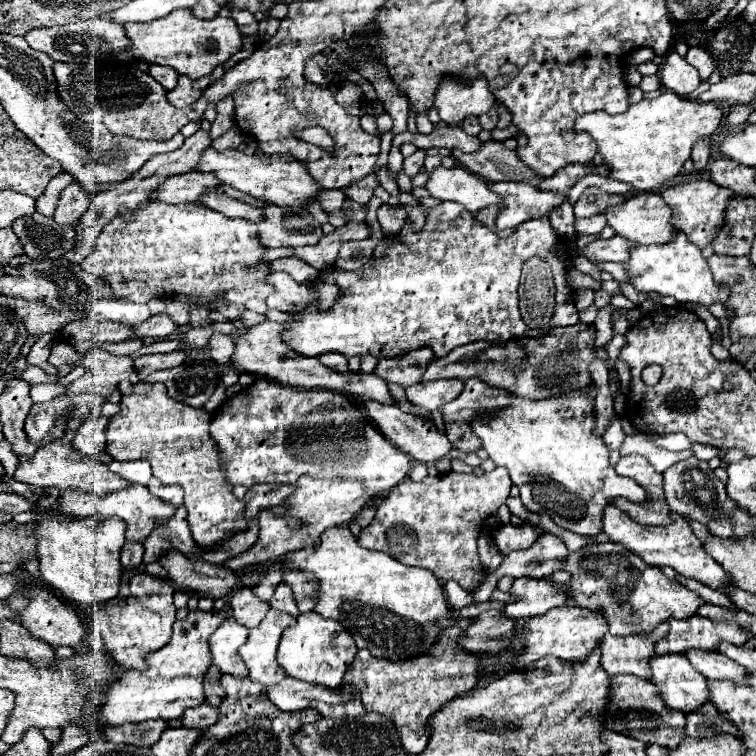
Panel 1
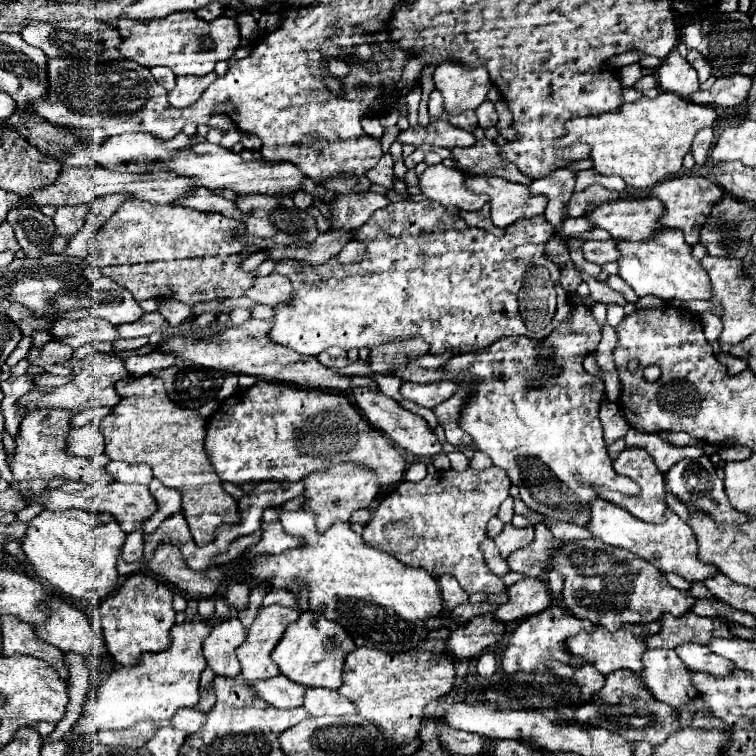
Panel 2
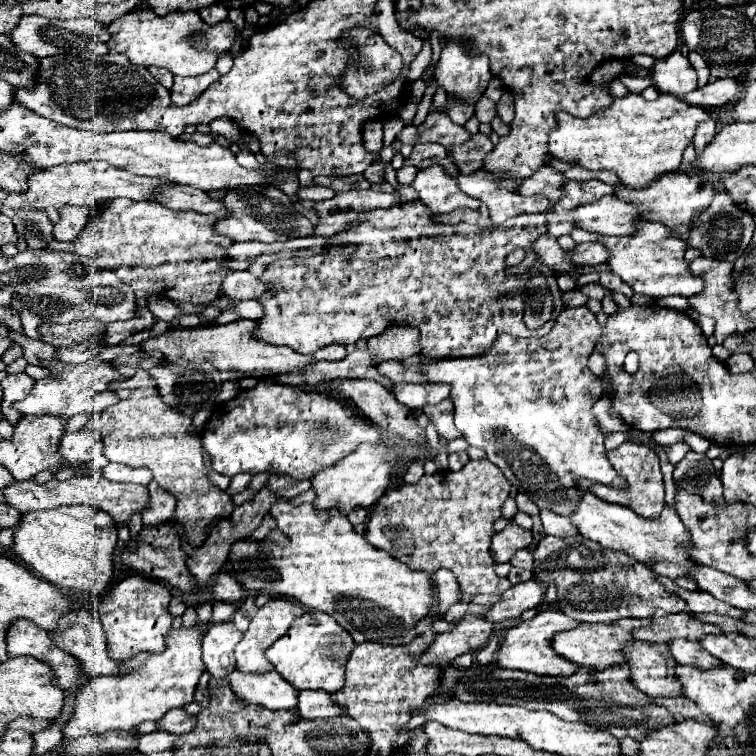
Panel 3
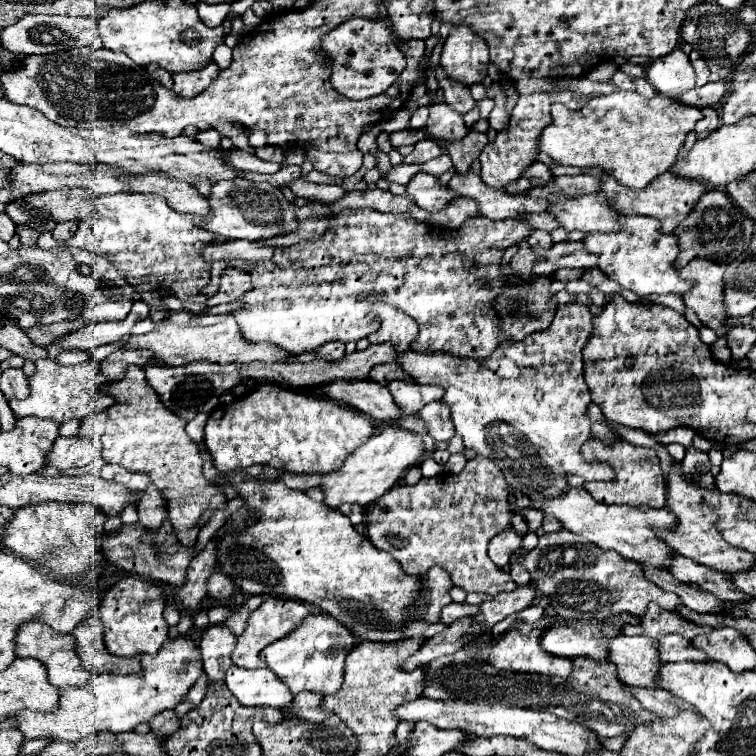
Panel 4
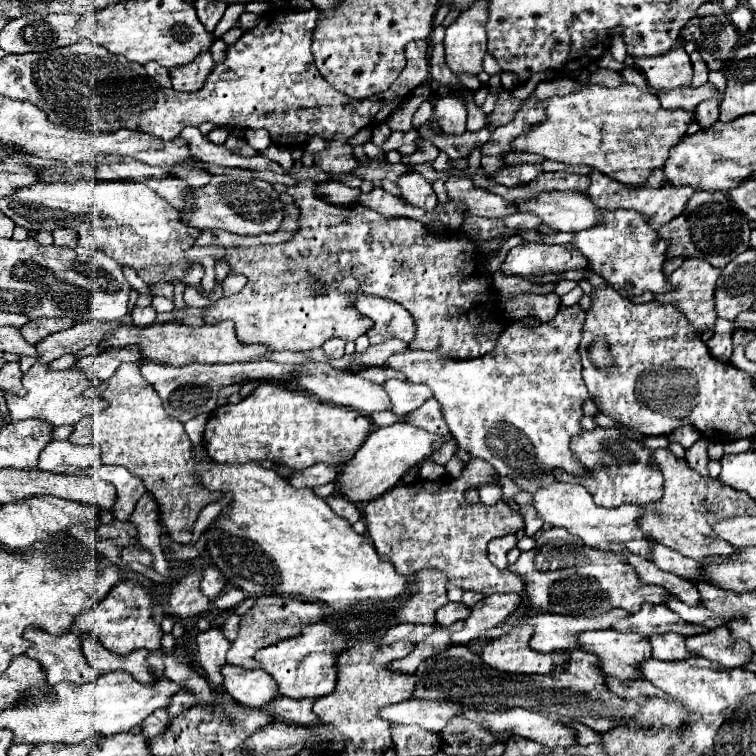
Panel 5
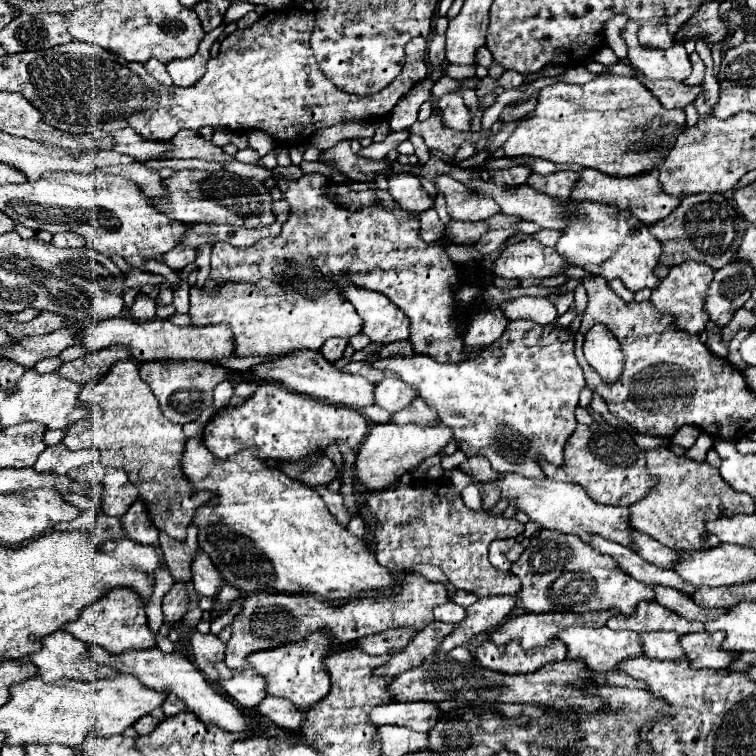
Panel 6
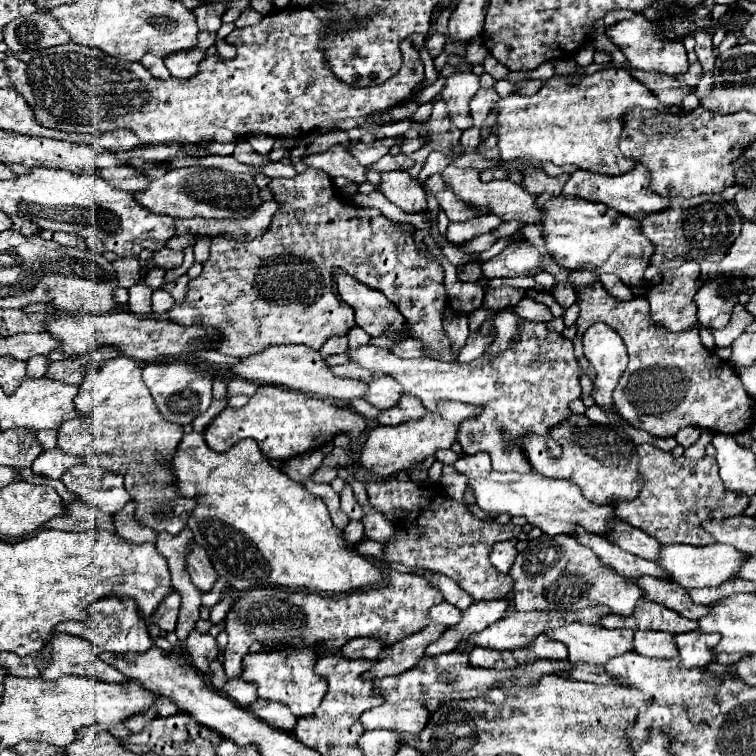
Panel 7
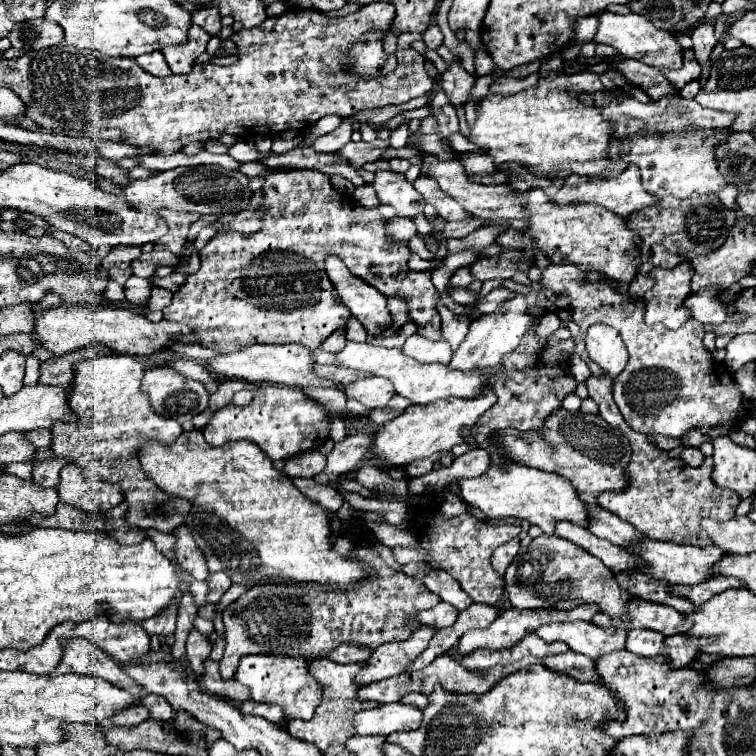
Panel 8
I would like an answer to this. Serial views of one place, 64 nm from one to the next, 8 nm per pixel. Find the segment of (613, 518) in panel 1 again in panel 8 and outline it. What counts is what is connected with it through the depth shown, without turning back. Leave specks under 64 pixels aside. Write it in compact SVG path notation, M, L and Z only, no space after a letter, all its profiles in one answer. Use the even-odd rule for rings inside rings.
M490 464L488 472L476 476L474 480L458 480L458 486L462 500L470 506L476 506L490 518L514 516L520 520L528 520L530 524L538 524L540 528L544 528L544 532L548 532L548 528L552 528L552 524L560 520L568 520L580 526L588 524L584 504L578 500L574 488L568 484L568 480L552 472L522 464L508 464L504 468Z

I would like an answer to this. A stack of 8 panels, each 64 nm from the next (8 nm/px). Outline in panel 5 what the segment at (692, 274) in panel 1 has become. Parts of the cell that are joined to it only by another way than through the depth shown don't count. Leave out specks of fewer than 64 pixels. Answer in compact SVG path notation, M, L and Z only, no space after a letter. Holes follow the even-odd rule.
M600 210L600 218L602 218L600 224L596 224L588 230L572 232L572 246L576 252L580 252L588 260L588 270L600 274L608 284L620 286L620 292L624 296L640 296L644 290L664 292L664 288L668 288L666 278L662 274L666 244L656 234L656 230L652 230L648 226L644 216L640 216L638 212L632 212L632 210Z

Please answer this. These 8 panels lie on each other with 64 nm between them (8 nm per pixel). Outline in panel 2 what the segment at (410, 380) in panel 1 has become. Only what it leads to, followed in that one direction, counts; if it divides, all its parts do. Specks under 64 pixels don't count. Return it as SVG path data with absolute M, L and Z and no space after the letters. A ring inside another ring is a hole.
M410 336L398 342L386 342L370 350L370 368L372 372L390 374L390 364L406 364L412 358L418 358L428 352L428 344L422 336Z

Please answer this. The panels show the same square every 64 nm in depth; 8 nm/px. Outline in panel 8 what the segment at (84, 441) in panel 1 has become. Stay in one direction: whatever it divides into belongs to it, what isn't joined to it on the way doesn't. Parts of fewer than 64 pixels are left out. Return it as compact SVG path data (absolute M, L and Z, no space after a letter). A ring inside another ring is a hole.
M56 458L56 460L52 460L52 462L44 462L44 464L36 464L34 466L34 482L36 484L40 484L40 486L44 486L44 488L56 488L56 484L58 484L58 472L60 472L60 468L66 464L68 460L64 460L64 458Z

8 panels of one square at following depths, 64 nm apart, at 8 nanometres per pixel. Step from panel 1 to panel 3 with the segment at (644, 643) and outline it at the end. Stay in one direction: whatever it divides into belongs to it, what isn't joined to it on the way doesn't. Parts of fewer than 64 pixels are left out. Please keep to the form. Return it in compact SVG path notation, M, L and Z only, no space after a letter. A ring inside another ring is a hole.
M626 618L626 620L618 620L618 622L612 622L612 624L590 624L590 622L582 622L578 624L578 628L574 630L566 630L566 632L558 632L554 638L552 638L552 650L558 652L562 658L574 662L574 664L586 664L586 666L592 666L592 668L608 668L612 664L620 664L620 654L616 652L616 648L620 648L620 644L624 644L624 640L632 640L630 632L634 628L640 628L640 626L648 626L650 620L648 618Z

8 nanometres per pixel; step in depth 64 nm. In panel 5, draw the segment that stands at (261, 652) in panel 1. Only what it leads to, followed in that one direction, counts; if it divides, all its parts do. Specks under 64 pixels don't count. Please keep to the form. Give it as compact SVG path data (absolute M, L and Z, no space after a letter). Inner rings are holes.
M260 596L256 600L256 604L242 616L238 638L232 642L232 648L228 650L226 660L228 660L228 664L234 664L234 666L256 668L256 662L254 662L256 650L260 650L264 646L272 646L272 644L276 644L280 640L300 636L304 626L322 622L324 618L326 618L324 610L316 602L302 602L302 600L282 602L282 596Z

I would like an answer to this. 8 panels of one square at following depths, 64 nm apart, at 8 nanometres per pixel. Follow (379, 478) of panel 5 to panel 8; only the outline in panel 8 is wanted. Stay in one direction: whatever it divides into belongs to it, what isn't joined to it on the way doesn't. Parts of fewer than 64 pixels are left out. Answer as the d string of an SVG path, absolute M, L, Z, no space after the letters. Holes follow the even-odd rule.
M482 388L482 392L474 398L450 398L440 400L438 406L410 406L406 412L380 426L374 434L372 446L372 462L382 466L406 466L418 458L428 458L438 450L450 450L456 444L464 444L462 428L474 428L478 418L496 404L496 394L492 388Z

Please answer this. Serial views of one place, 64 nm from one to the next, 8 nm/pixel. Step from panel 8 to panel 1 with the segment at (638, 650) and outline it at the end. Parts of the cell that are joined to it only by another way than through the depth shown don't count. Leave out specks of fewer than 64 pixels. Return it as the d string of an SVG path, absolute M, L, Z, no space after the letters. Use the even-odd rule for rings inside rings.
M690 648L684 652L684 656L700 674L710 680L744 680L744 676L748 676L748 672L740 668L740 664L736 664L728 656L720 656L718 652Z

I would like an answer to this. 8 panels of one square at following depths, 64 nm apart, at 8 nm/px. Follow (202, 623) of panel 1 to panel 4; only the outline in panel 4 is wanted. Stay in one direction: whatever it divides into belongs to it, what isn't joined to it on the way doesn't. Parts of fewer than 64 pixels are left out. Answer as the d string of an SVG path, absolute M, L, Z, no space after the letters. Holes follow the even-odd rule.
M178 636L174 640L166 640L158 654L143 654L141 658L144 678L132 676L132 674L98 674L84 686L64 686L60 688L60 704L54 712L32 712L32 710L20 710L10 720L16 722L16 728L22 732L24 740L36 740L36 738L48 738L48 740L64 740L64 742L78 742L82 738L88 738L94 732L128 732L140 722L148 722L152 716L156 716L162 710L174 708L184 694L190 690L190 686L202 676L202 664L200 664L200 652L194 646L190 638Z

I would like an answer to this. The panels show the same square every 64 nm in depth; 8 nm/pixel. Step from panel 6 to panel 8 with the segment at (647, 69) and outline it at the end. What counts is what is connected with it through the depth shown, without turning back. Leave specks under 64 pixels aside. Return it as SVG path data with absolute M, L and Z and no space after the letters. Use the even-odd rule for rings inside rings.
M600 12L598 18L598 32L594 36L594 44L606 44L616 48L622 56L640 60L648 66L664 66L664 68L680 68L682 66L682 48L676 42L676 38L666 32L658 30L650 20L644 20L640 14L614 14L614 12Z

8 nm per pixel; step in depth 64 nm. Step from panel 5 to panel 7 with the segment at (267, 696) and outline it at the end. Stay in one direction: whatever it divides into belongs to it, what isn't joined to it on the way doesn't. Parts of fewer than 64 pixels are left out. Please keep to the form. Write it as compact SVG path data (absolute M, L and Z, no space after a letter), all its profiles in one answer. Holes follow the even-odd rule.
M214 660L210 664L210 684L218 692L226 692L226 676L224 676L224 668L218 660ZM236 678L236 680L230 680L230 698L234 702L238 702L240 706L248 706L258 696L256 696L256 688L252 688L252 684Z

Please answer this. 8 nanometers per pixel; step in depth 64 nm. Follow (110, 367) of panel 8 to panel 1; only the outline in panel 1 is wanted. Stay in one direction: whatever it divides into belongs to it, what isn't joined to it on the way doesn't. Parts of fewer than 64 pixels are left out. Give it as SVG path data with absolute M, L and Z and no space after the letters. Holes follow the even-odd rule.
M126 379L118 388L125 396L120 400L122 414L112 416L106 426L108 454L120 462L148 460L154 476L162 484L178 484L184 488L190 532L198 546L212 546L218 544L226 532L246 530L244 502L234 498L230 484L224 480L218 452L208 432L210 414L168 398L163 383L132 383Z

